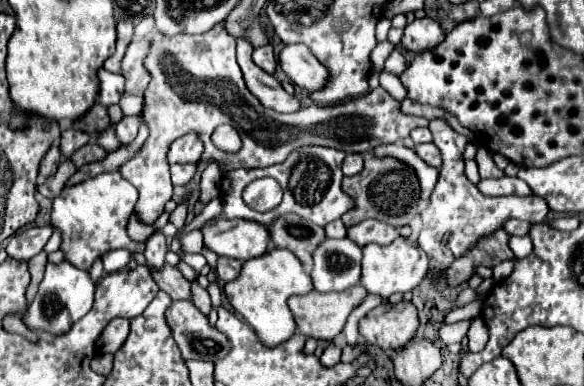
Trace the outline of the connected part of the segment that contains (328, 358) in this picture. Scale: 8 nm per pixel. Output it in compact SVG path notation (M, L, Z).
M329 343L329 345L325 347L323 355L321 355L321 363L327 365L327 367L333 367L333 365L339 363L339 359L341 359L341 349L339 349L335 343Z

